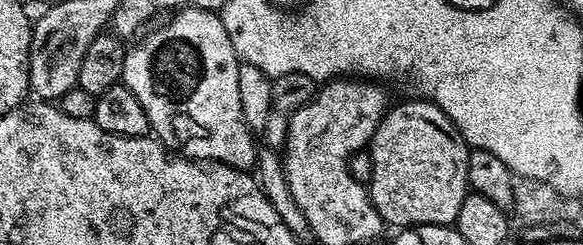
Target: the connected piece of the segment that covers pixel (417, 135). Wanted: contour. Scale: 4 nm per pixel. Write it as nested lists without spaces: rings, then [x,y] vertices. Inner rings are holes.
[[[418,97],[415,103],[402,103],[399,107],[391,106],[380,125],[375,129],[374,135],[370,138],[368,150],[372,157],[372,181],[368,184],[370,200],[380,213],[383,224],[394,226],[394,229],[405,229],[407,227],[422,227],[426,223],[437,223],[439,225],[450,225],[457,220],[460,213],[460,205],[464,205],[470,182],[468,181],[468,157],[472,147],[462,135],[459,127],[442,112],[436,103],[431,103],[425,98]]]

